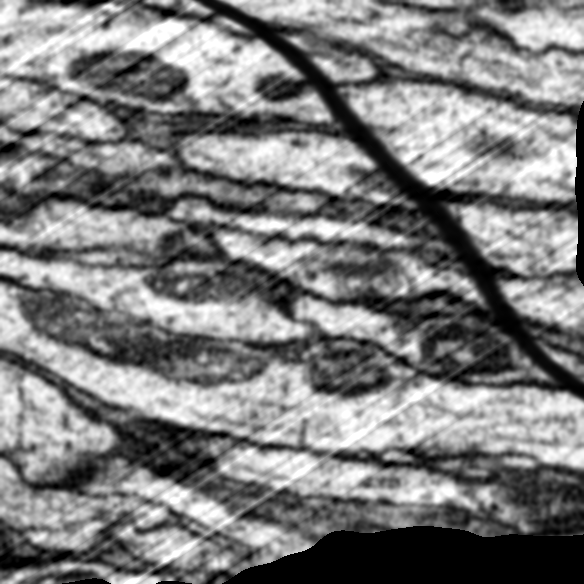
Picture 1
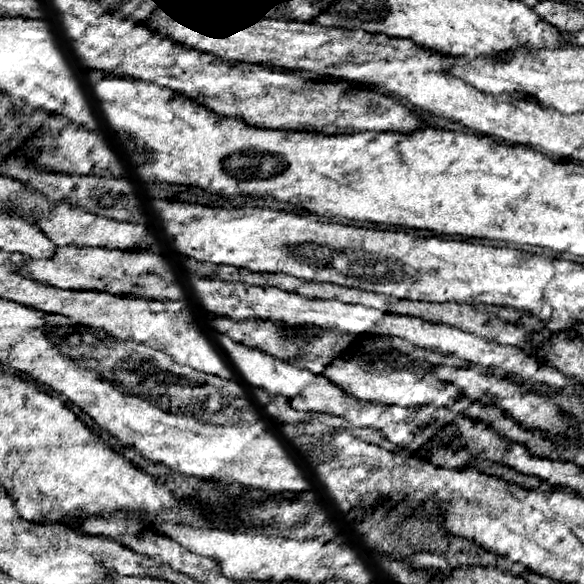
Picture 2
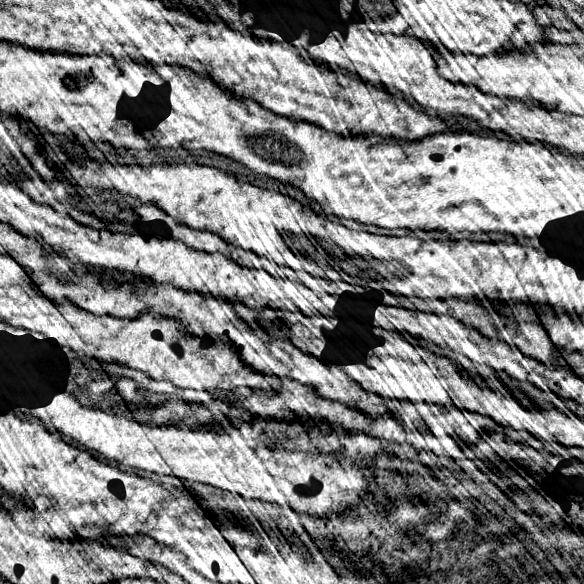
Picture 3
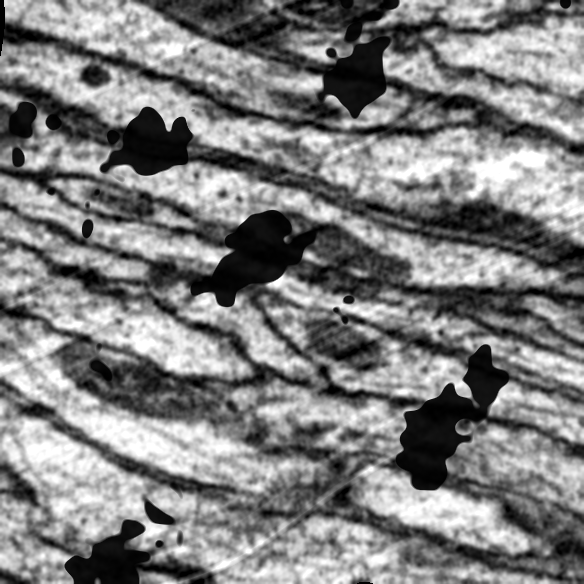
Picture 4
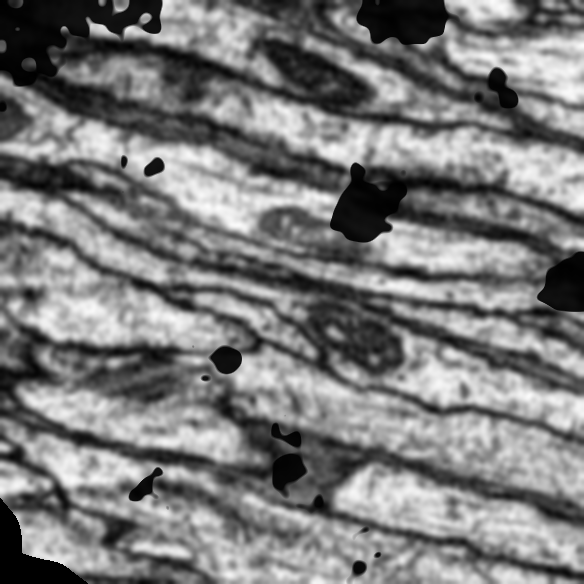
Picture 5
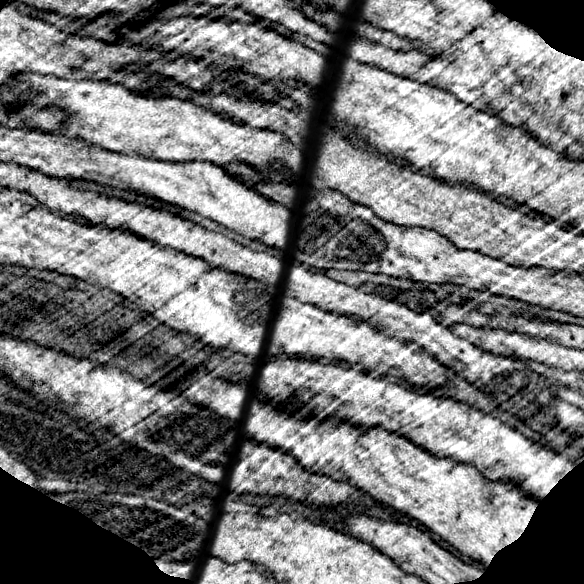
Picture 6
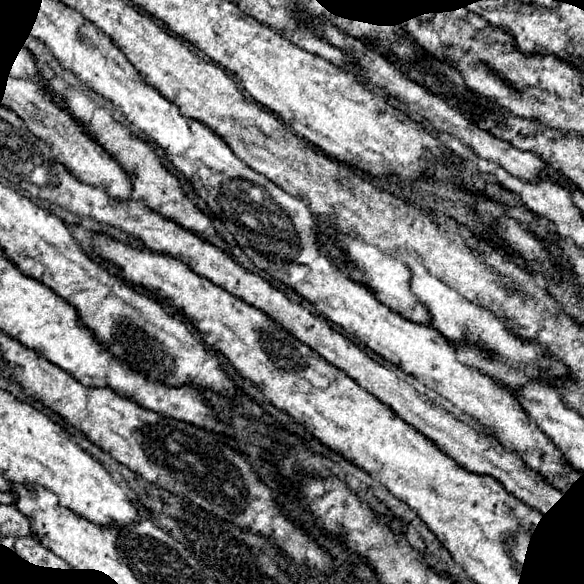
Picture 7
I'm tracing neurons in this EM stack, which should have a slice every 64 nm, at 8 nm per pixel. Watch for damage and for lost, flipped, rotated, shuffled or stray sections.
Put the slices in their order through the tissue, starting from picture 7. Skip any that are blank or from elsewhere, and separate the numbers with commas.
7, 6, 5, 4, 3, 2, 1

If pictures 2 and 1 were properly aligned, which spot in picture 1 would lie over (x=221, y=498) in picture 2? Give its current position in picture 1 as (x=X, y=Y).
(x=222, y=451)

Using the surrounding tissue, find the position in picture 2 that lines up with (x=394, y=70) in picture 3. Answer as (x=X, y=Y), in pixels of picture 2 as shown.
(x=387, y=69)

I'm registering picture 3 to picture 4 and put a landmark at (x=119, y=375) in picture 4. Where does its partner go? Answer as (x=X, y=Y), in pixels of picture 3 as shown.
(x=110, y=387)

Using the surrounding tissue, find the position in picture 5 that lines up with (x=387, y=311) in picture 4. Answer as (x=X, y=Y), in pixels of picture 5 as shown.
(x=404, y=303)

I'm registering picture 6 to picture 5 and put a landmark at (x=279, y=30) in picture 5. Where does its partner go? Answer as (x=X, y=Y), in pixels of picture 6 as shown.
(x=154, y=446)

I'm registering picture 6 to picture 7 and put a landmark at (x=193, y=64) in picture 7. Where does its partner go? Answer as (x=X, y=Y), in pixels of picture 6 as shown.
(x=494, y=214)

